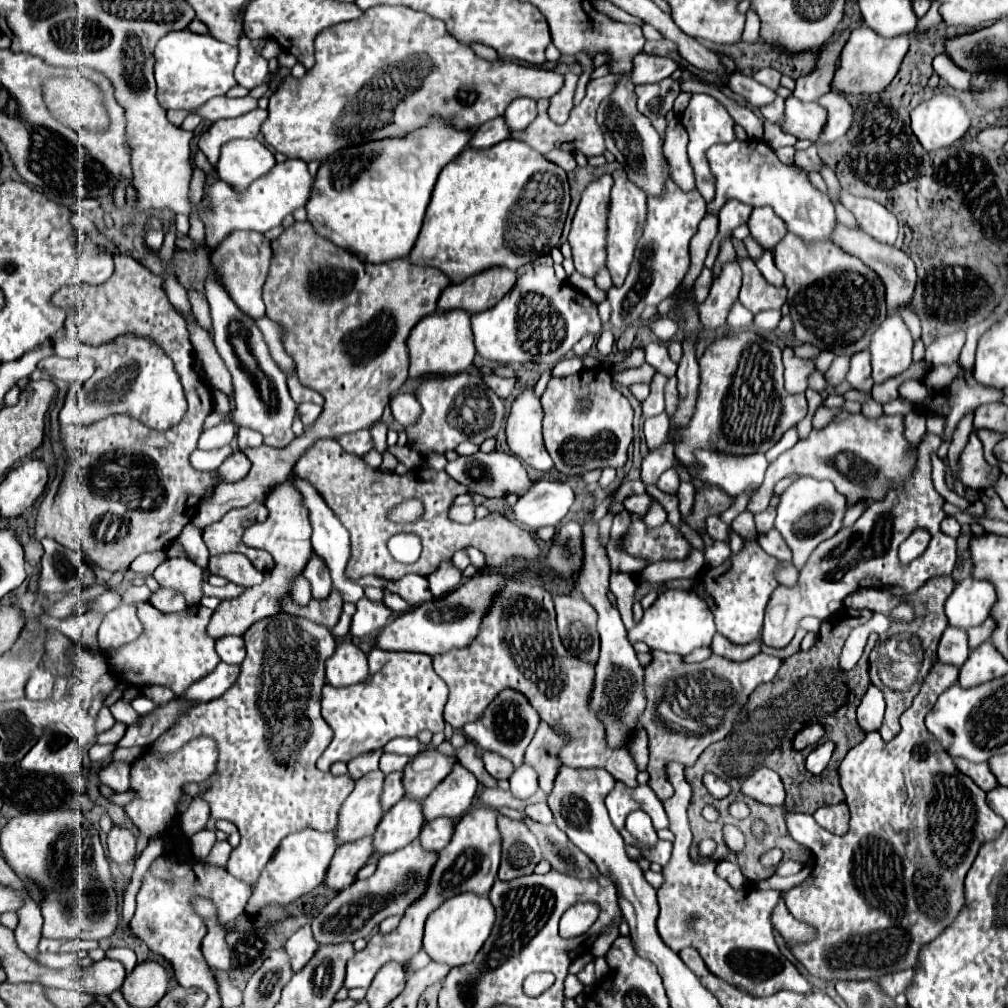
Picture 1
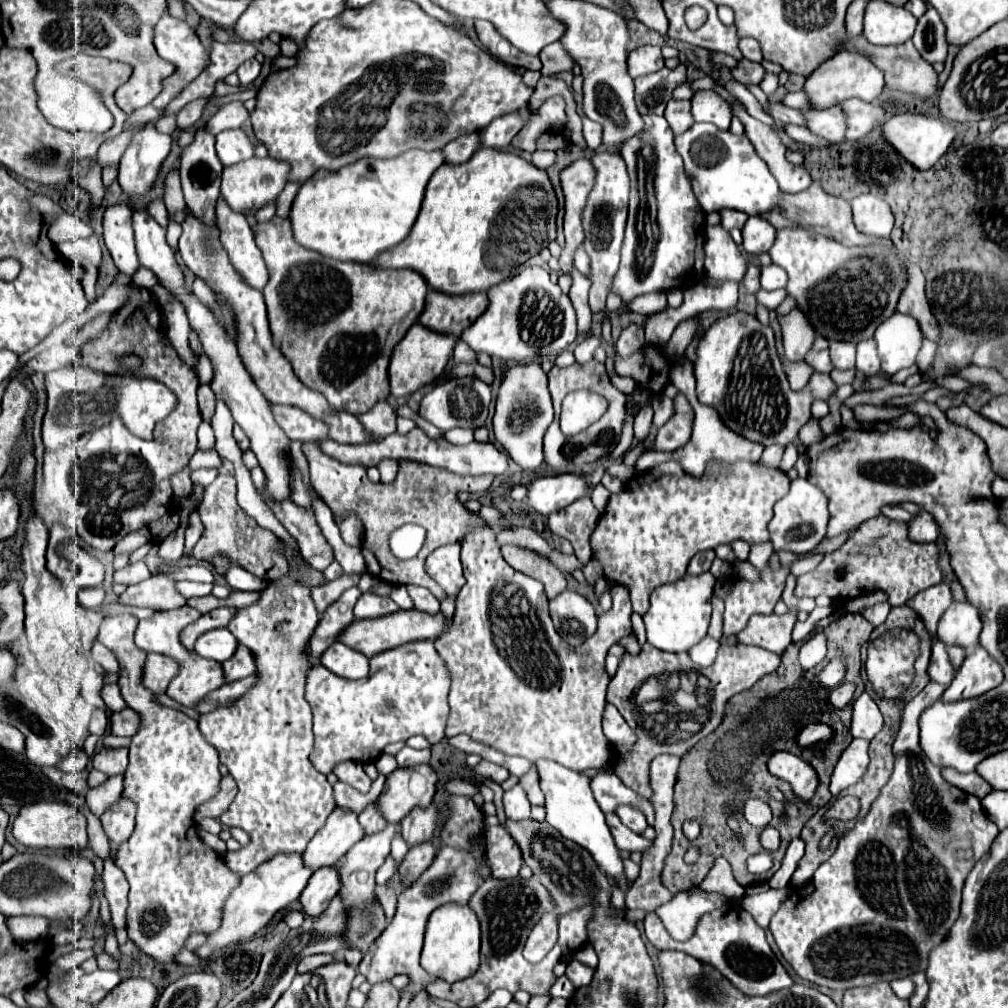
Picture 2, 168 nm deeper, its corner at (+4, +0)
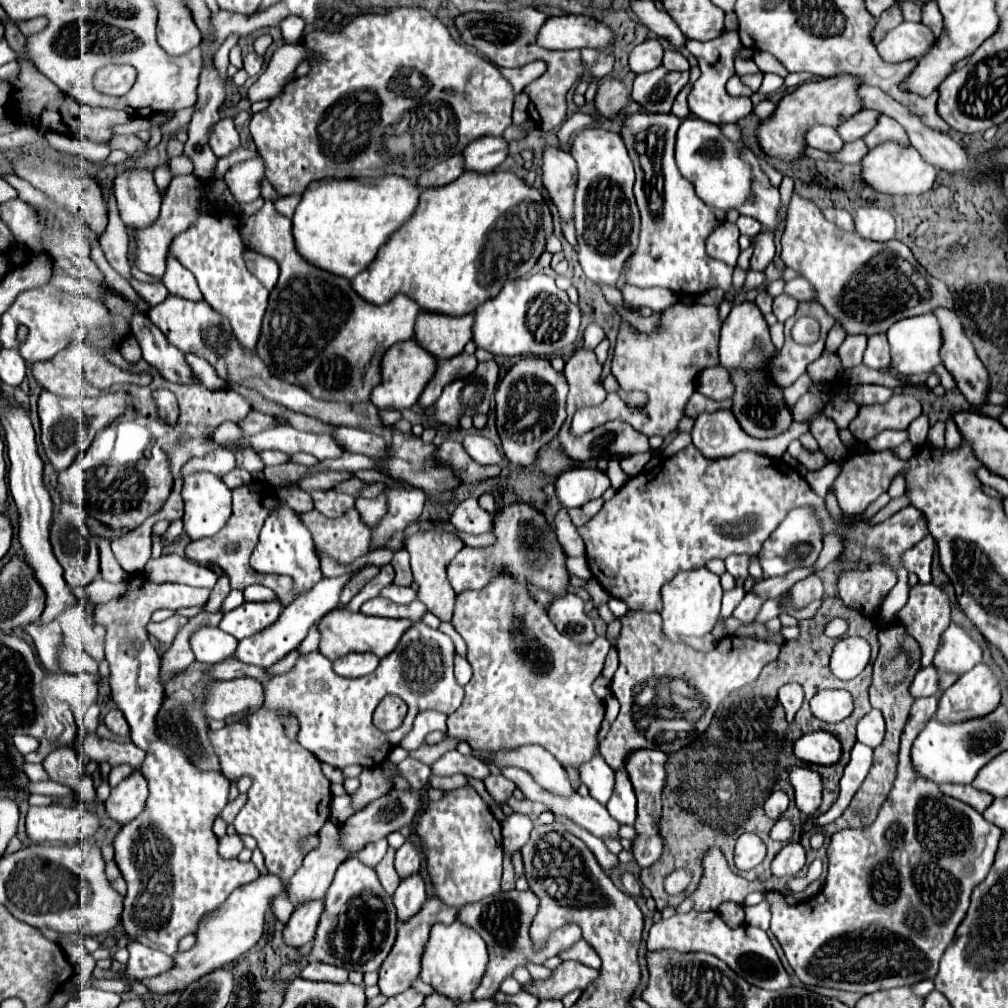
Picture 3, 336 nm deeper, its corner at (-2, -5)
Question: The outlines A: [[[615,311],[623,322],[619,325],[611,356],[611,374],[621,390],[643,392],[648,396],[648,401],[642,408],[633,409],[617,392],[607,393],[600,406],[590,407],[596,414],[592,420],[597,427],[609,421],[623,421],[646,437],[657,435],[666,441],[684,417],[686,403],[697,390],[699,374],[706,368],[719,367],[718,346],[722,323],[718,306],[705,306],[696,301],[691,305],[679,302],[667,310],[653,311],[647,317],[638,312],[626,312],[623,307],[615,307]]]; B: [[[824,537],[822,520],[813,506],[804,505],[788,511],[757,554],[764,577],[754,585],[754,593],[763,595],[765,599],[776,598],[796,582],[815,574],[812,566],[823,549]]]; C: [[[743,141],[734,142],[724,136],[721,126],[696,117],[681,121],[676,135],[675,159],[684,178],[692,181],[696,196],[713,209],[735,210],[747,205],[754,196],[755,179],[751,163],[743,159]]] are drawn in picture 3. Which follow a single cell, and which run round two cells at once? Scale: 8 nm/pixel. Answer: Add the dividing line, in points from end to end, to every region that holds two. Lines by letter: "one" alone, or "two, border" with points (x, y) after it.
A: two, border (663, 311), (660, 314), (657, 328), (649, 333), (639, 332), (626, 320), (623, 320)
B: two, border (811, 566), (794, 567), (782, 576), (764, 576)
C: one

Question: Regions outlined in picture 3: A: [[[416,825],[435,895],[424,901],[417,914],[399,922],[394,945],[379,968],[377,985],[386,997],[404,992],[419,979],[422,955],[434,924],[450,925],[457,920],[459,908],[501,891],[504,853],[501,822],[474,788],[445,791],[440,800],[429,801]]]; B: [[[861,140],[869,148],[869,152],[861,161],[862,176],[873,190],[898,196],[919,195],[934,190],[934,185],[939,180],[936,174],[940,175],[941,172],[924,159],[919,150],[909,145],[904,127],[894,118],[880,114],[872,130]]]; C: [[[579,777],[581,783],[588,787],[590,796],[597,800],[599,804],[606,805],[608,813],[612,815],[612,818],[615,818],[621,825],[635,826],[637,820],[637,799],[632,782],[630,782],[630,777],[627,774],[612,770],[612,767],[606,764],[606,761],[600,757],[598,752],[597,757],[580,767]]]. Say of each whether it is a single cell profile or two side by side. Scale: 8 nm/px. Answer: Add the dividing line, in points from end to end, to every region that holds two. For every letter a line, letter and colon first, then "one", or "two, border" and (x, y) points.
A: two, border (435, 894), (447, 905), (454, 905), (458, 909)
B: two, border (908, 145), (892, 139), (882, 141), (869, 149)
C: two, border (616, 772), (614, 774), (613, 791), (606, 804)

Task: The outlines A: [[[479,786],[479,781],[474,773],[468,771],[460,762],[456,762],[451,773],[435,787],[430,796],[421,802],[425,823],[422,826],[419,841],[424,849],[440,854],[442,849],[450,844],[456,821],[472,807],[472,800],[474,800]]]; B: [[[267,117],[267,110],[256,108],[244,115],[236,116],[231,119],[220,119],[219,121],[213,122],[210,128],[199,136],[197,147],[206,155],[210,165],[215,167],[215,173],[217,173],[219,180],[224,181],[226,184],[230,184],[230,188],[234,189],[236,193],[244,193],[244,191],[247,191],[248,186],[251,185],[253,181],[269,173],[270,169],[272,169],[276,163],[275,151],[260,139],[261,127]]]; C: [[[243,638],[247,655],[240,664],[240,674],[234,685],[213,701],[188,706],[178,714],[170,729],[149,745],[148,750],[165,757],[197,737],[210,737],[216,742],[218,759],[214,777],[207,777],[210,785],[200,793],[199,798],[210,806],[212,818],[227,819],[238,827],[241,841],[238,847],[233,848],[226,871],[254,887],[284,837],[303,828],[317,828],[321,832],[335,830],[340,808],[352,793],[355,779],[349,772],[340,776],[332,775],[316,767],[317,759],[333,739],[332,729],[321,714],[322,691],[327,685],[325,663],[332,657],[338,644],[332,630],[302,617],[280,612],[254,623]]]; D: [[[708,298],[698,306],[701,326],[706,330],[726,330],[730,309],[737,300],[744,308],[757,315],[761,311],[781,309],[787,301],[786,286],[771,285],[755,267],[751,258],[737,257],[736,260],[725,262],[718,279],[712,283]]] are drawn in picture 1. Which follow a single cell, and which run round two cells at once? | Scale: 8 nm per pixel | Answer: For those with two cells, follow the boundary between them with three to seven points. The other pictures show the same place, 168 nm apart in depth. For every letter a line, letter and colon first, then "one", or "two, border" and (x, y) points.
A: two, border (455, 821), (443, 815), (425, 822)
B: two, border (259, 138), (234, 138), (228, 140), (221, 147), (215, 166)
C: one
D: two, border (734, 260), (738, 263), (742, 274), (740, 290), (738, 292), (739, 299)

